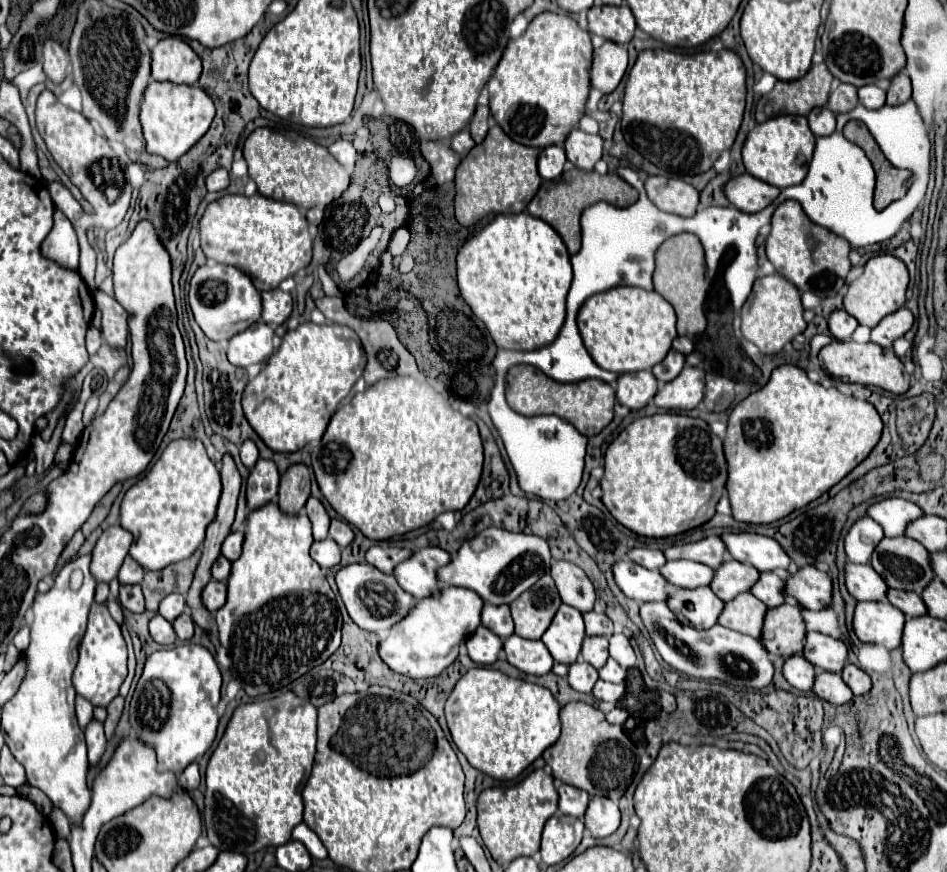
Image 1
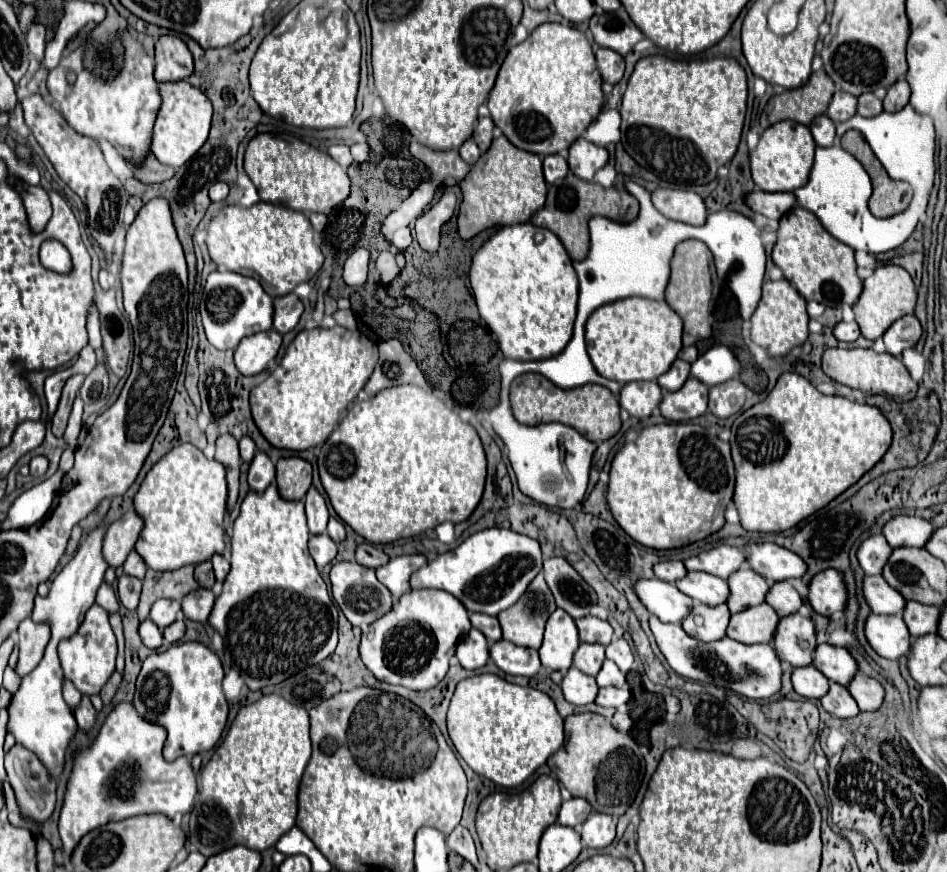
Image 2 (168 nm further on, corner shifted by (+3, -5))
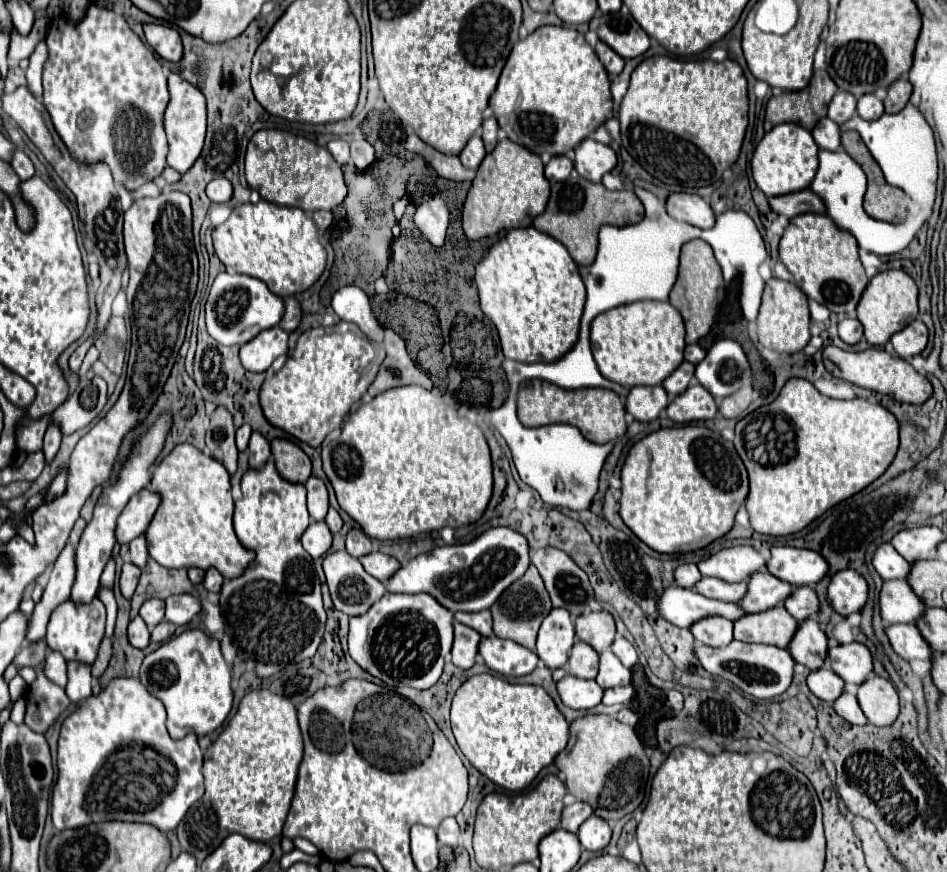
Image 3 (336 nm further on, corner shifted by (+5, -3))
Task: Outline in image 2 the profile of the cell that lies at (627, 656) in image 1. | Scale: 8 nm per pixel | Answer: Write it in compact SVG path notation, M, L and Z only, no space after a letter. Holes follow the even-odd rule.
M616 638L612 640L608 646L606 646L606 658L616 662L616 666L622 670L622 672L628 672L632 662L634 662L634 656L632 656L632 650L628 646L628 642L624 638Z

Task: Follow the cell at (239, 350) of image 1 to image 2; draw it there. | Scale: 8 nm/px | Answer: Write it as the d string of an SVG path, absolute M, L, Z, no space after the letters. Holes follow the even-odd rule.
M276 330L258 332L254 336L248 336L246 340L240 340L234 352L234 364L238 372L242 372L244 376L260 374L264 366L278 354L280 344L282 336Z

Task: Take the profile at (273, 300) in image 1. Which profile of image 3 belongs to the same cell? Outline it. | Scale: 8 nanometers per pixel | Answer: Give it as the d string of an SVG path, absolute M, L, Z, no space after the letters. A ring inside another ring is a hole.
M288 296L286 300L286 312L284 312L284 318L280 322L280 328L284 328L286 332L292 332L298 328L300 320L302 320L302 312L300 312L300 304L296 302L294 296Z

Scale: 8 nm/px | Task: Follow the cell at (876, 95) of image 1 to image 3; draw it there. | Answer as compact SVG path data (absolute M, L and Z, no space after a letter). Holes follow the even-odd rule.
M864 94L862 98L858 98L858 114L864 120L876 120L884 114L884 104L874 94Z

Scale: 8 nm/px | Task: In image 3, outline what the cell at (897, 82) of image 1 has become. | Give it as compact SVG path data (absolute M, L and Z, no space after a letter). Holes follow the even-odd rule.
M898 78L898 80L888 88L888 96L886 96L886 100L884 100L886 112L888 112L888 114L900 112L900 110L908 104L910 94L912 94L912 84L910 84L906 78Z

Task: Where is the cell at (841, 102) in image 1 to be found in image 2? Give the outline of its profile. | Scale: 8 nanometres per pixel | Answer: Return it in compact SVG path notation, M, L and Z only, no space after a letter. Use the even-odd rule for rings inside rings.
M842 90L834 92L832 102L830 102L826 114L828 114L836 124L848 120L850 116L856 114L856 98L854 98L852 94L848 94L848 92L842 92Z

